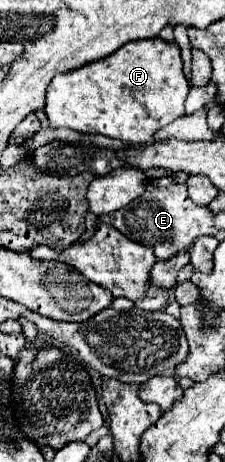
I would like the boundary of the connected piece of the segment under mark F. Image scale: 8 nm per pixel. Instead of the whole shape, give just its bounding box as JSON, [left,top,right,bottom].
[45,38,191,144]

